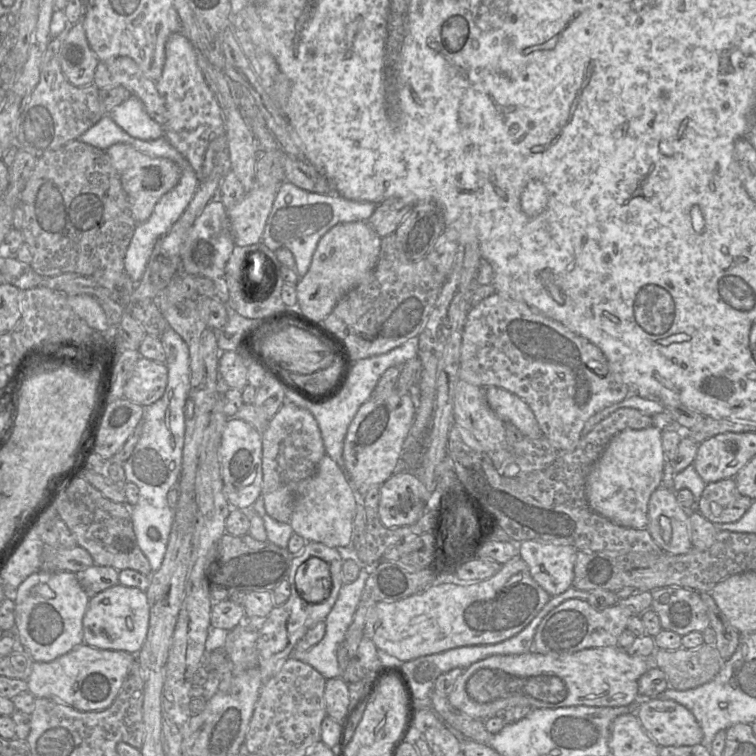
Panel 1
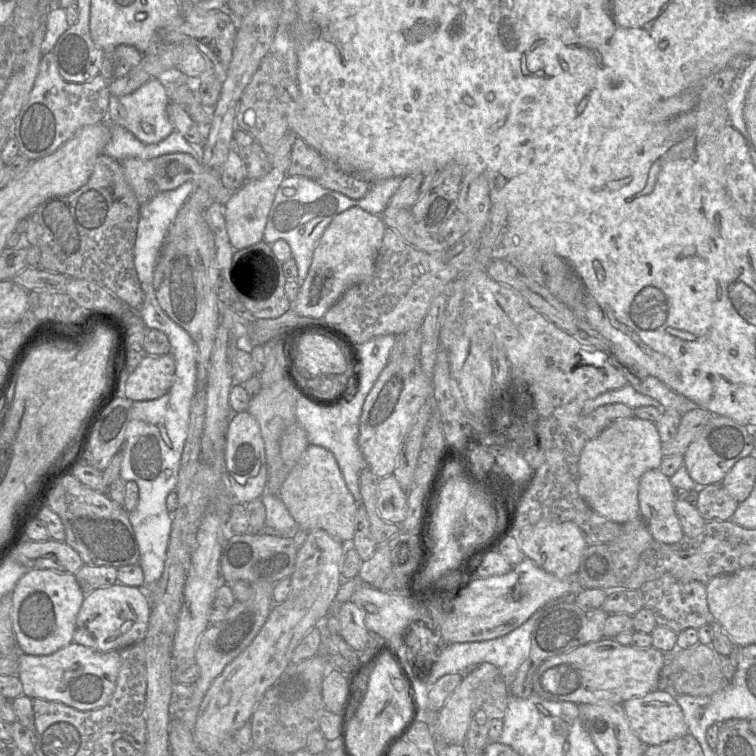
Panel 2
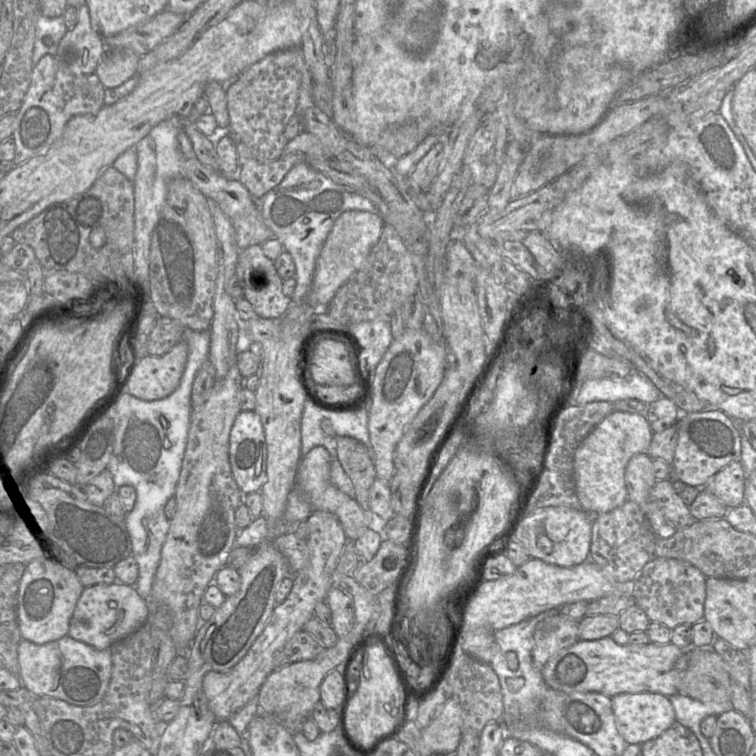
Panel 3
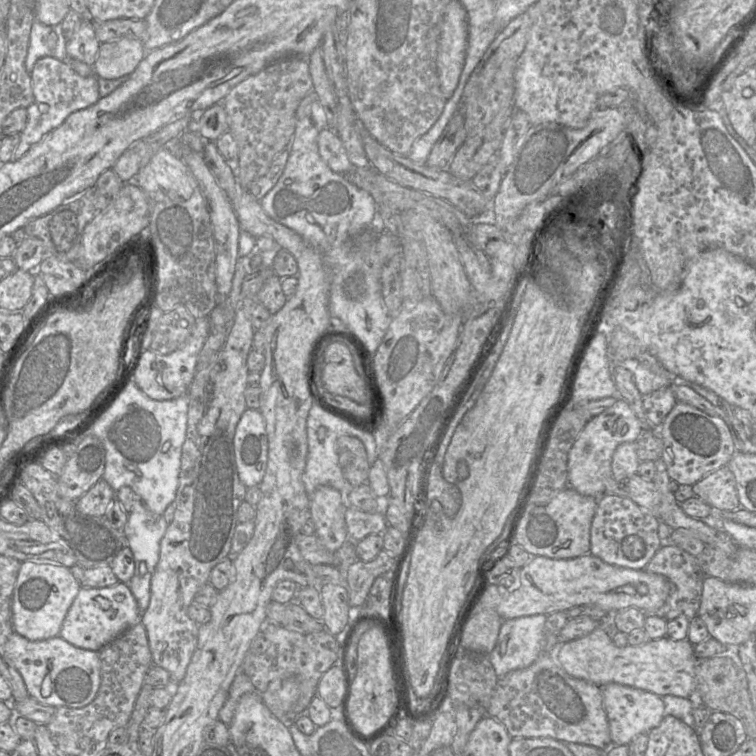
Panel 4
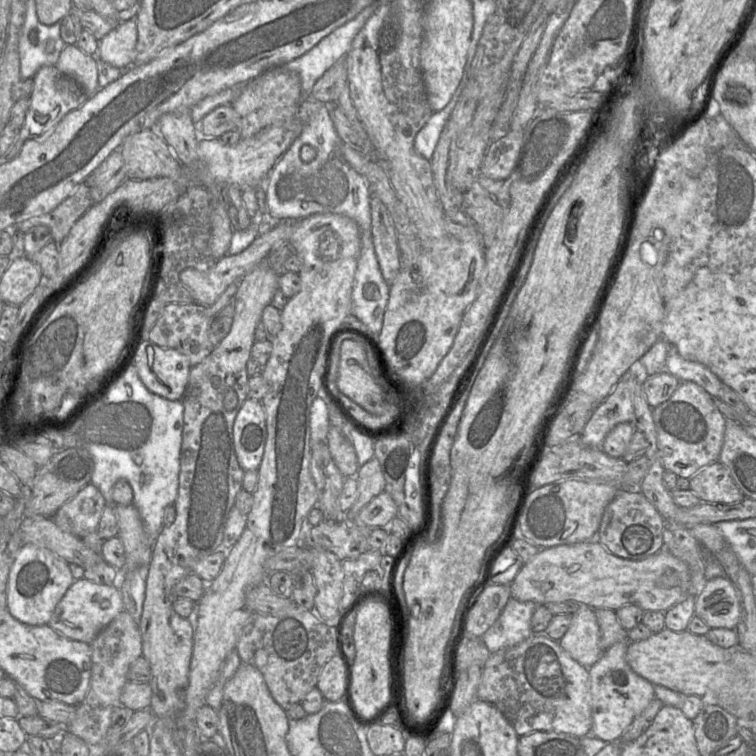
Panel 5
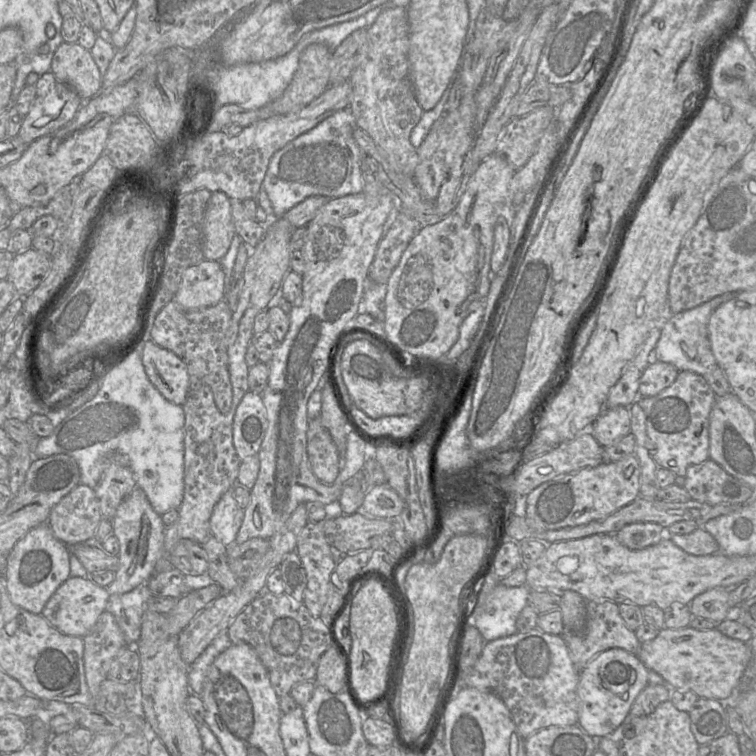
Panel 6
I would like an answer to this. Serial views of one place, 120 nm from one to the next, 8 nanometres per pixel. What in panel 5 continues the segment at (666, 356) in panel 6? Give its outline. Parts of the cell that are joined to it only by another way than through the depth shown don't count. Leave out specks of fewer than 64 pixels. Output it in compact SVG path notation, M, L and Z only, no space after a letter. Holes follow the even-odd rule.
M670 346L665 368L680 382L694 382L713 398L720 398L721 380L705 365L684 359L672 346Z

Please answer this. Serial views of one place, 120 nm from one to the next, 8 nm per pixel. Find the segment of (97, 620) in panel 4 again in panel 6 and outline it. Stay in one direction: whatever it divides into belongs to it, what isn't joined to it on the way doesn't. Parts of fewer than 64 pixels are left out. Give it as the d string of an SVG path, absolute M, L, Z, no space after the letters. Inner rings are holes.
M70 576L50 597L41 614L61 633L83 638L95 626L99 616L106 611L109 598L107 587L95 584L88 577Z

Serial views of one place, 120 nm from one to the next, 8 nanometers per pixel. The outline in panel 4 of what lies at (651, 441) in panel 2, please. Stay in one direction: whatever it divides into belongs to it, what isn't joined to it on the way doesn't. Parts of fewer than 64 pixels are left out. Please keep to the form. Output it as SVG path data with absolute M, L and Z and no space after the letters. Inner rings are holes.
M623 399L617 400L612 407L590 419L569 452L569 486L584 496L600 498L607 495L605 487L607 479L613 476L611 464L615 449L621 443L636 442L643 430L640 419Z

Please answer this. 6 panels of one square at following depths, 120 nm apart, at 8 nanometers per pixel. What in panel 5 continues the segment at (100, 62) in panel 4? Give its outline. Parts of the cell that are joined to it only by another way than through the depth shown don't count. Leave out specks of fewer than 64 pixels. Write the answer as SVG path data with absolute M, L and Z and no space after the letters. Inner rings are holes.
M136 19L123 21L99 40L97 54L102 61L126 70L134 64L137 37Z

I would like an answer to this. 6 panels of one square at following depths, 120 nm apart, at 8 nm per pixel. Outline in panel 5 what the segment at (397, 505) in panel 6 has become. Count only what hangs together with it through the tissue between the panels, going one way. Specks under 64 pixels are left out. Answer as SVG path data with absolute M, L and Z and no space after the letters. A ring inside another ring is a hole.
M383 491L367 504L354 520L367 529L384 528L398 516L397 506L392 497Z

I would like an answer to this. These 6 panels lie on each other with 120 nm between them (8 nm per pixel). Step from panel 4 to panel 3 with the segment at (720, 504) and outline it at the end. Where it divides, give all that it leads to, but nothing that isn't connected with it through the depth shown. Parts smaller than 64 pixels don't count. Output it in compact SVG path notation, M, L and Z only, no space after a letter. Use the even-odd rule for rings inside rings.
M738 459L711 476L701 489L713 494L727 508L735 508L744 504L745 482L744 469Z

